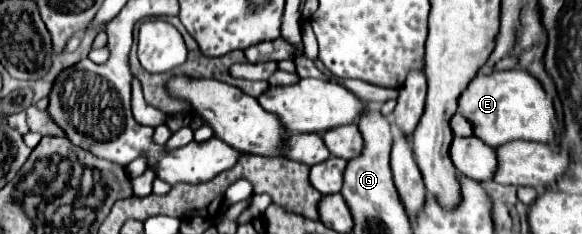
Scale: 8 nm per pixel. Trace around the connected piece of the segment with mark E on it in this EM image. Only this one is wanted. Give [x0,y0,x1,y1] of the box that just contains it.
[458,70,554,148]

